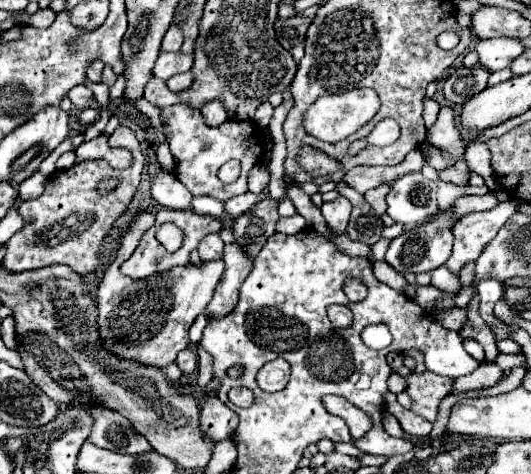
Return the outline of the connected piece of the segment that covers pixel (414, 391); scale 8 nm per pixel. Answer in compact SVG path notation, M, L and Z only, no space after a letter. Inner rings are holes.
M426 371L424 375L412 375L406 391L412 397L410 409L433 424L437 419L440 401L452 393L452 379L436 377L434 373Z

